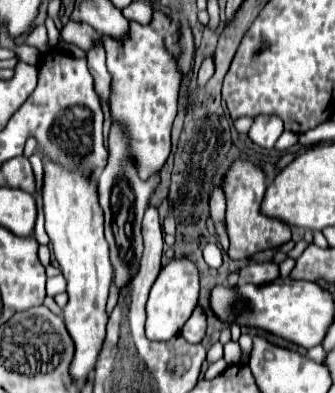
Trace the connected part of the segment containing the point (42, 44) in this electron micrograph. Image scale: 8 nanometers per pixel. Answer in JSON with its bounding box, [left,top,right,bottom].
[25,25,52,53]

